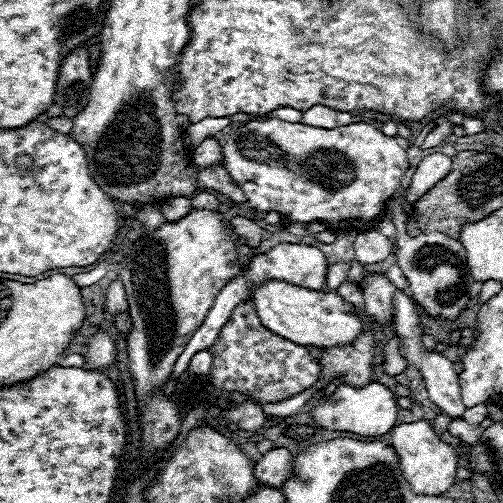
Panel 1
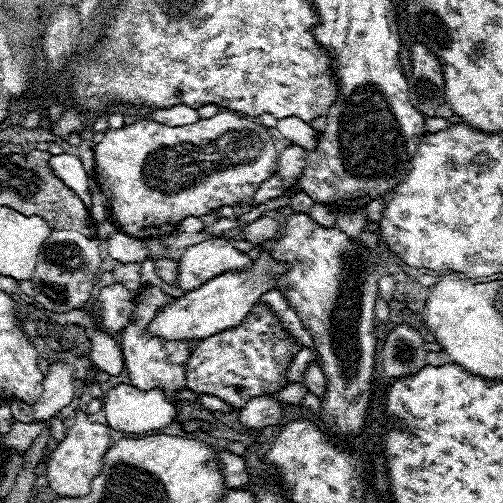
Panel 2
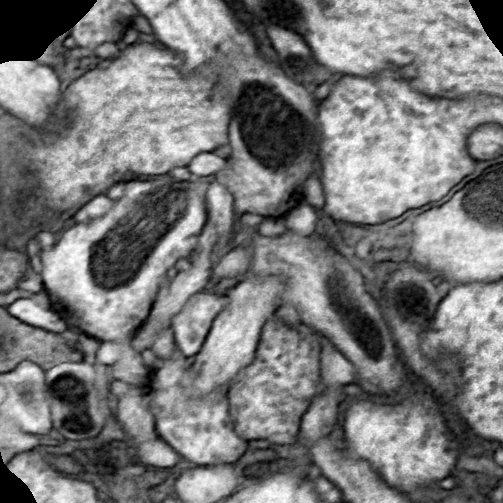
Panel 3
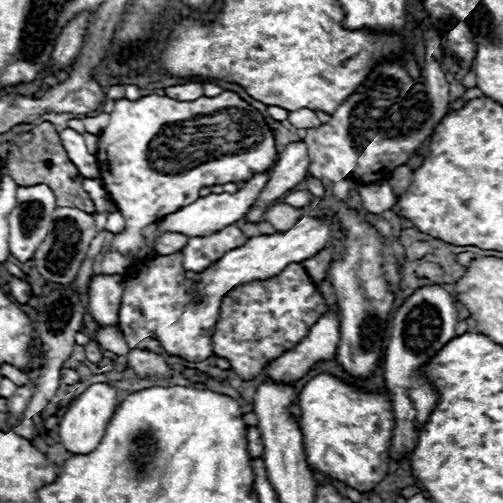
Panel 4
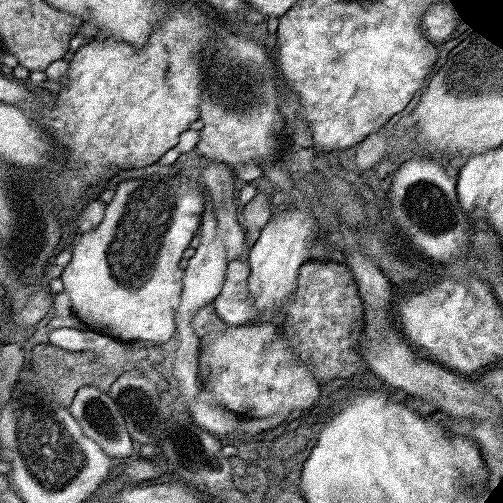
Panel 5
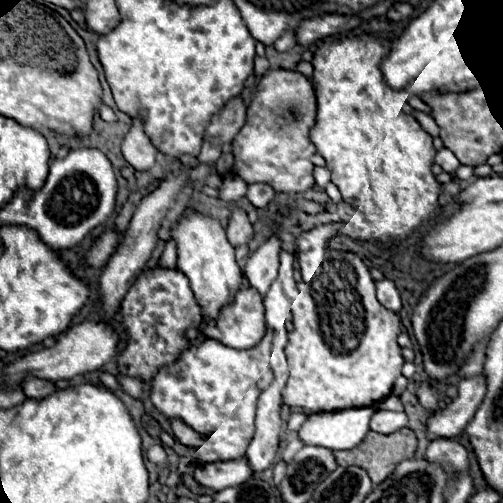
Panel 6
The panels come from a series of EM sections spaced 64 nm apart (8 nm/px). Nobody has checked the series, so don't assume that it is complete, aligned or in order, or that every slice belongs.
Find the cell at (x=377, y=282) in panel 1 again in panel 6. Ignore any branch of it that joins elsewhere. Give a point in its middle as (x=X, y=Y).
(x=217, y=475)

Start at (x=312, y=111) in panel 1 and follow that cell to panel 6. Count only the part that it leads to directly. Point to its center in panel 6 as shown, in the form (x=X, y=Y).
(x=388, y=297)

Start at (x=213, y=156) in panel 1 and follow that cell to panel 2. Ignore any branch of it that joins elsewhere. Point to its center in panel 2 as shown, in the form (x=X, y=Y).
(x=291, y=162)

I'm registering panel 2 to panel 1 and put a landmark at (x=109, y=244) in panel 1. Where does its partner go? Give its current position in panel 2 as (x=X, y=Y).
(x=393, y=244)

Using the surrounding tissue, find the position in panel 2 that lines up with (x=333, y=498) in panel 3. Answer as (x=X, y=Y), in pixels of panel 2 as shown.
(x=239, y=483)

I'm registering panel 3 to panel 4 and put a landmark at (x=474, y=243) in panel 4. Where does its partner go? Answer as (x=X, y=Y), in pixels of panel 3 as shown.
(x=409, y=207)

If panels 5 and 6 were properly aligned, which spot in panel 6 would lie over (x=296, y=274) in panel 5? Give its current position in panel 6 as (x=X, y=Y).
(x=190, y=287)

